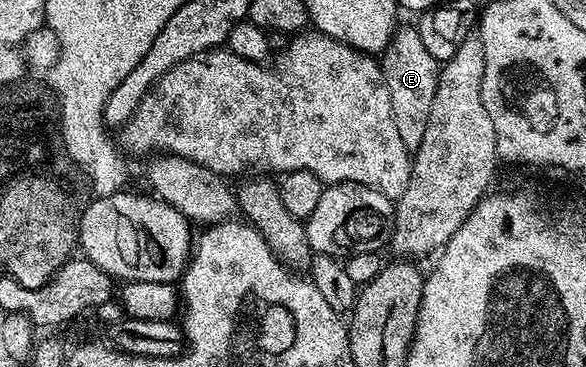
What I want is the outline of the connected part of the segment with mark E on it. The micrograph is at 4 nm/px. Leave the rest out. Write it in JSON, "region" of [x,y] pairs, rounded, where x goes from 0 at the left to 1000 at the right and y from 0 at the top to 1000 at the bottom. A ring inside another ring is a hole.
{"region":[[[686,65],[674,79],[671,109],[652,139],[648,177],[662,229],[662,262],[669,272],[669,327],[676,327],[683,373],[700,411],[713,409],[717,381],[724,381],[724,357],[730,349],[737,272],[744,272],[751,172],[737,155],[730,131],[724,131],[712,68]]]}

